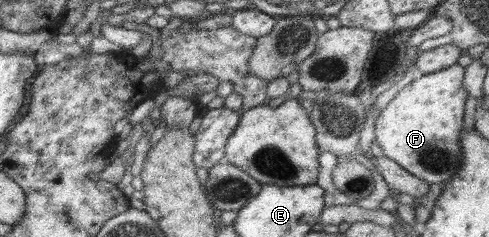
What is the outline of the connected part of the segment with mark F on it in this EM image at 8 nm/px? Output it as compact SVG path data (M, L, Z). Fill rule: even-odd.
M456 64L423 74L401 89L376 119L375 141L385 157L429 184L447 181L456 174L462 162L458 141L464 129L465 101L469 97L463 83L464 71L464 67Z

